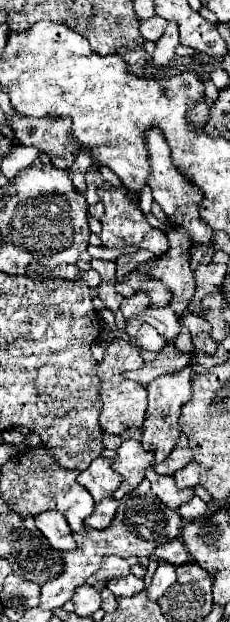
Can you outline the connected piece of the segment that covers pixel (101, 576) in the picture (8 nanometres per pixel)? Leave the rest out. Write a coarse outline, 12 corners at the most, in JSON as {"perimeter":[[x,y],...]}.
{"perimeter":[[105,556],[86,583],[102,591],[108,580],[130,572],[126,560]]}

